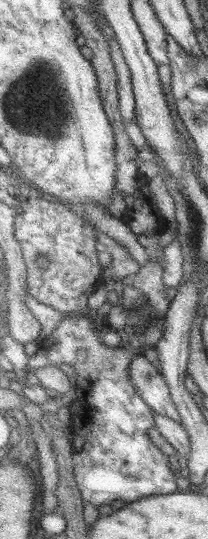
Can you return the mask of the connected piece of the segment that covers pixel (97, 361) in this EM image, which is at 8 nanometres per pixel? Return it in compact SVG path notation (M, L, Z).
M79 314L69 315L59 324L51 336L45 338L39 348L45 350L51 365L67 364L77 374L77 398L70 406L73 411L73 464L75 476L85 501L96 507L99 504L111 504L113 500L135 502L143 497L179 492L177 474L169 468L169 456L165 454L148 435L148 430L156 426L156 412L143 400L138 388L132 382L130 368L141 350L128 352L119 347L109 347L97 336L95 320Z

